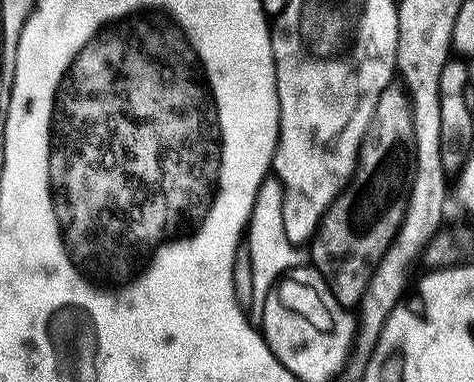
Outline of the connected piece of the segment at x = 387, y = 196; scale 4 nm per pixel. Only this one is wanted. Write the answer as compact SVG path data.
M392 83L385 87L385 91L381 91L381 99L377 99L373 119L369 123L367 134L363 136L363 145L359 149L359 161L355 164L354 175L351 176L347 188L325 211L323 221L319 224L319 231L309 245L313 267L325 278L337 303L355 307L365 295L365 287L369 287L369 279L373 279L373 271L377 263L381 263L385 251L389 251L405 219L414 174L415 136L413 135L411 98L407 96L406 88L402 84Z

